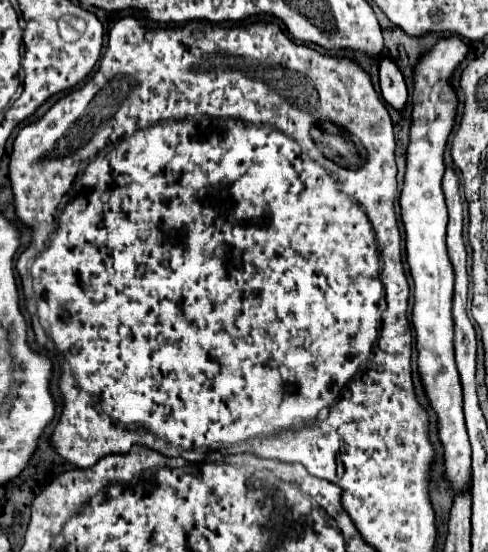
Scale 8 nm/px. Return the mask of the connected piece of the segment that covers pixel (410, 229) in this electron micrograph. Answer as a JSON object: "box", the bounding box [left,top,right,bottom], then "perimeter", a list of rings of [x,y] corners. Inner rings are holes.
{"box":[400,36,472,494],"perimeter":[[[452,36],[442,38],[438,44],[418,62],[414,72],[414,112],[410,128],[410,146],[406,158],[404,188],[400,194],[402,222],[406,230],[406,260],[414,278],[414,310],[412,324],[416,328],[416,350],[418,350],[418,374],[424,386],[426,398],[438,418],[438,438],[444,448],[444,476],[454,494],[464,492],[472,484],[470,472],[470,442],[462,412],[462,386],[454,364],[454,320],[452,320],[452,294],[454,294],[454,272],[446,252],[446,204],[442,194],[444,176],[444,146],[454,126],[456,94],[448,84],[454,68],[468,54],[466,44]]]}

